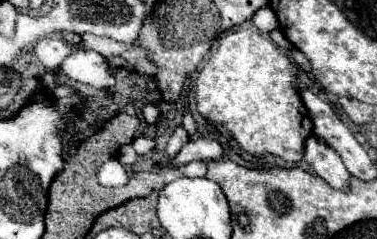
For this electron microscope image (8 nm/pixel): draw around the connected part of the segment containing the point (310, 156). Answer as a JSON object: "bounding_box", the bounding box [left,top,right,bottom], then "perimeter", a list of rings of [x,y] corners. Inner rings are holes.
{"bounding_box":[305,135,349,191],"perimeter":[[[313,135],[305,141],[305,161],[313,167],[313,171],[325,179],[333,189],[349,191],[349,171],[345,169],[341,157],[331,147],[319,143]]]}

